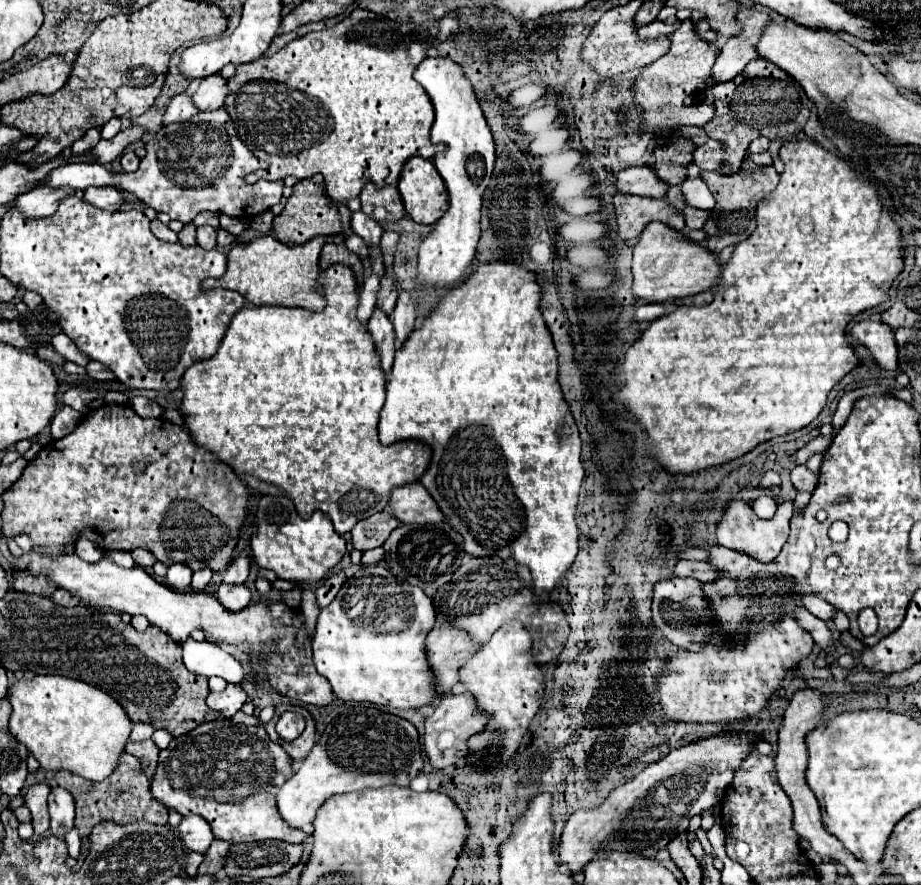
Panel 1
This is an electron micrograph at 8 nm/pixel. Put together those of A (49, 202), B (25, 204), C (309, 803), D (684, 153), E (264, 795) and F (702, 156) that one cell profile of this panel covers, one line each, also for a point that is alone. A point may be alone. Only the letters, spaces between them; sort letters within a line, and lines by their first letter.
A B
C
D
E
F

